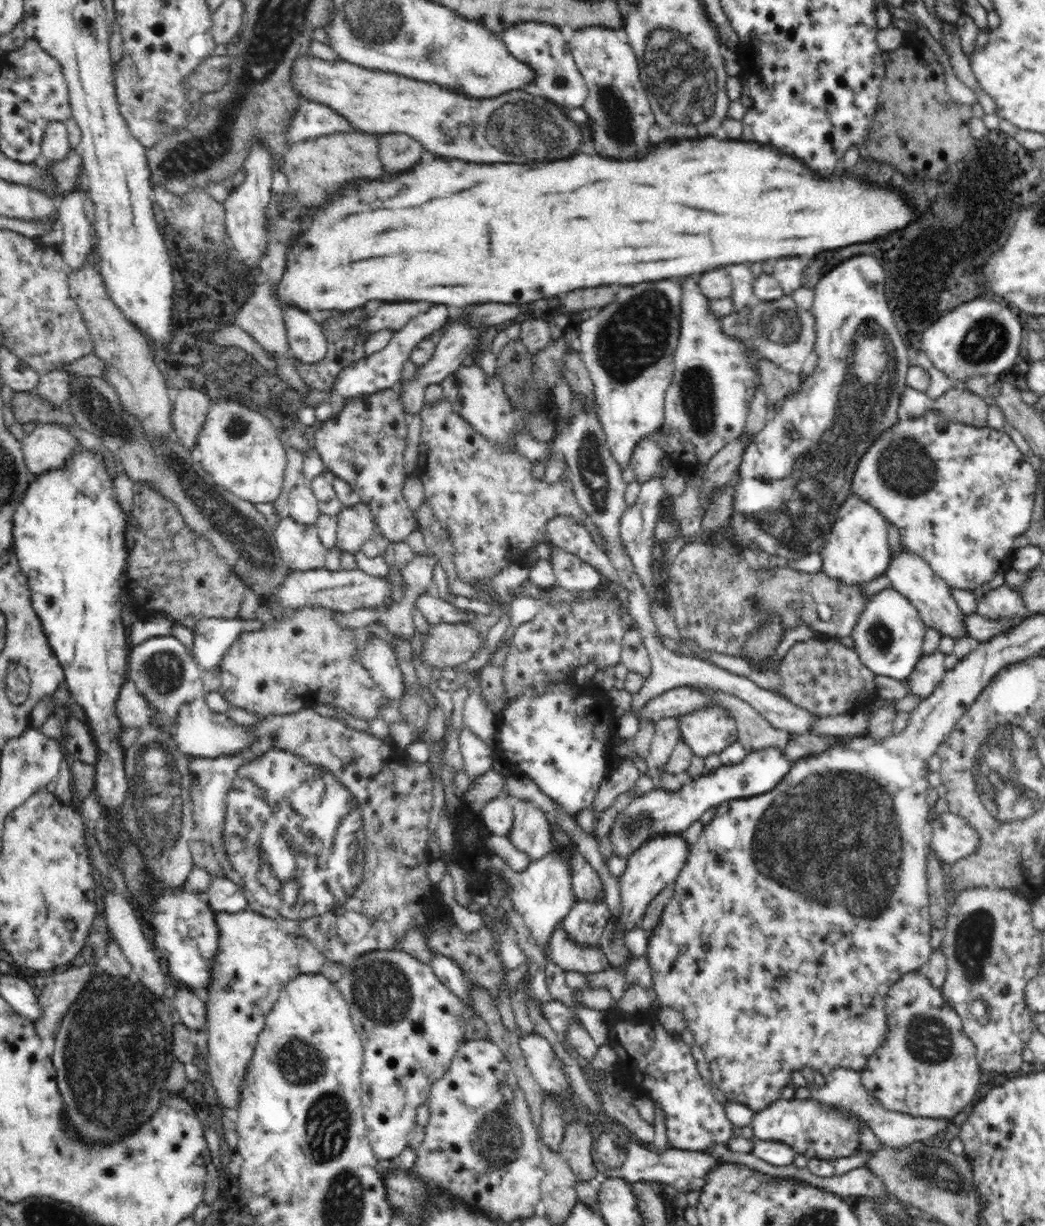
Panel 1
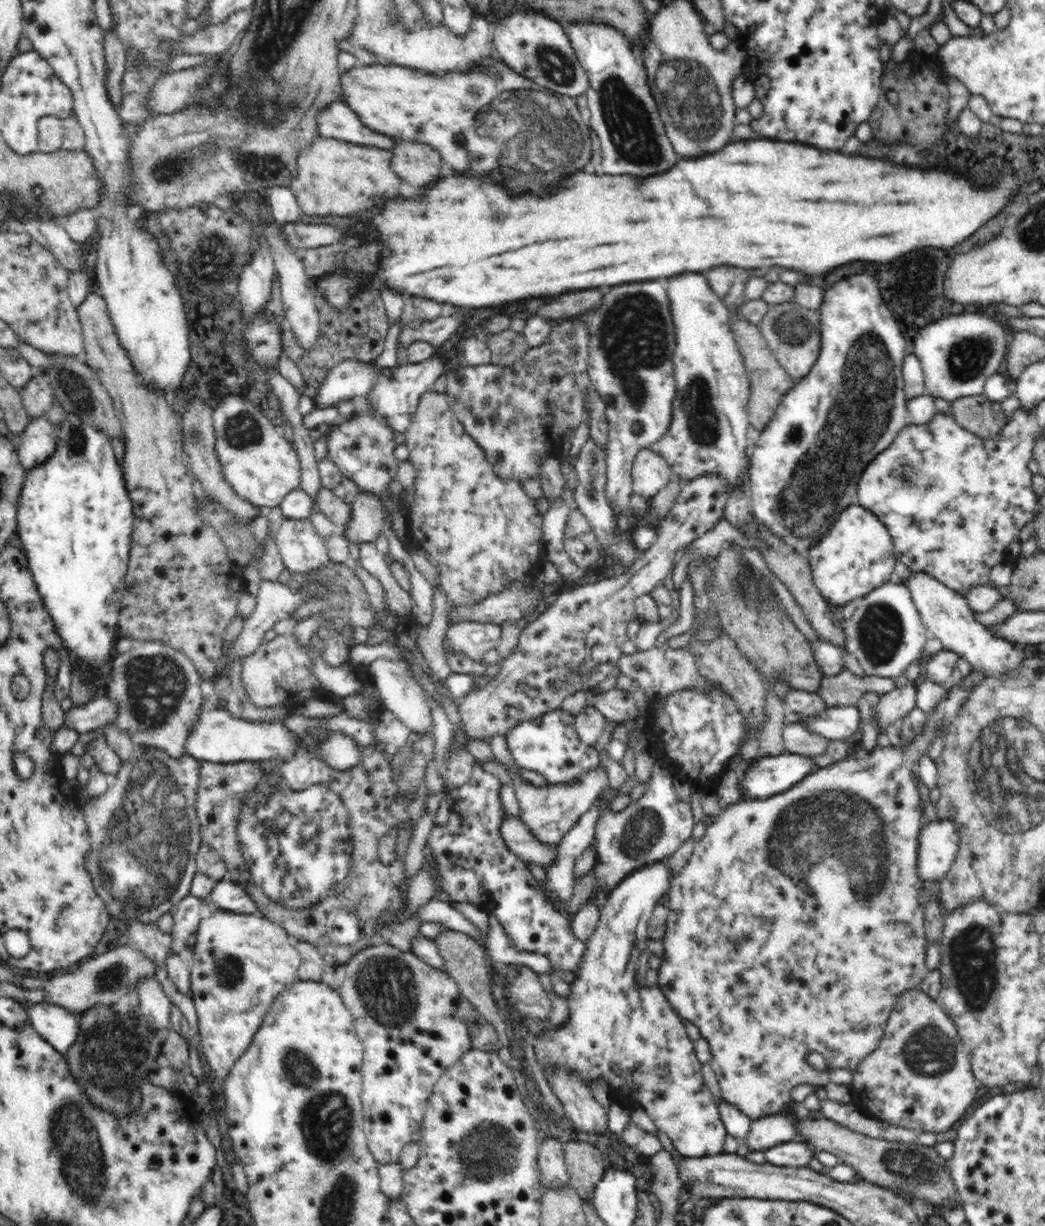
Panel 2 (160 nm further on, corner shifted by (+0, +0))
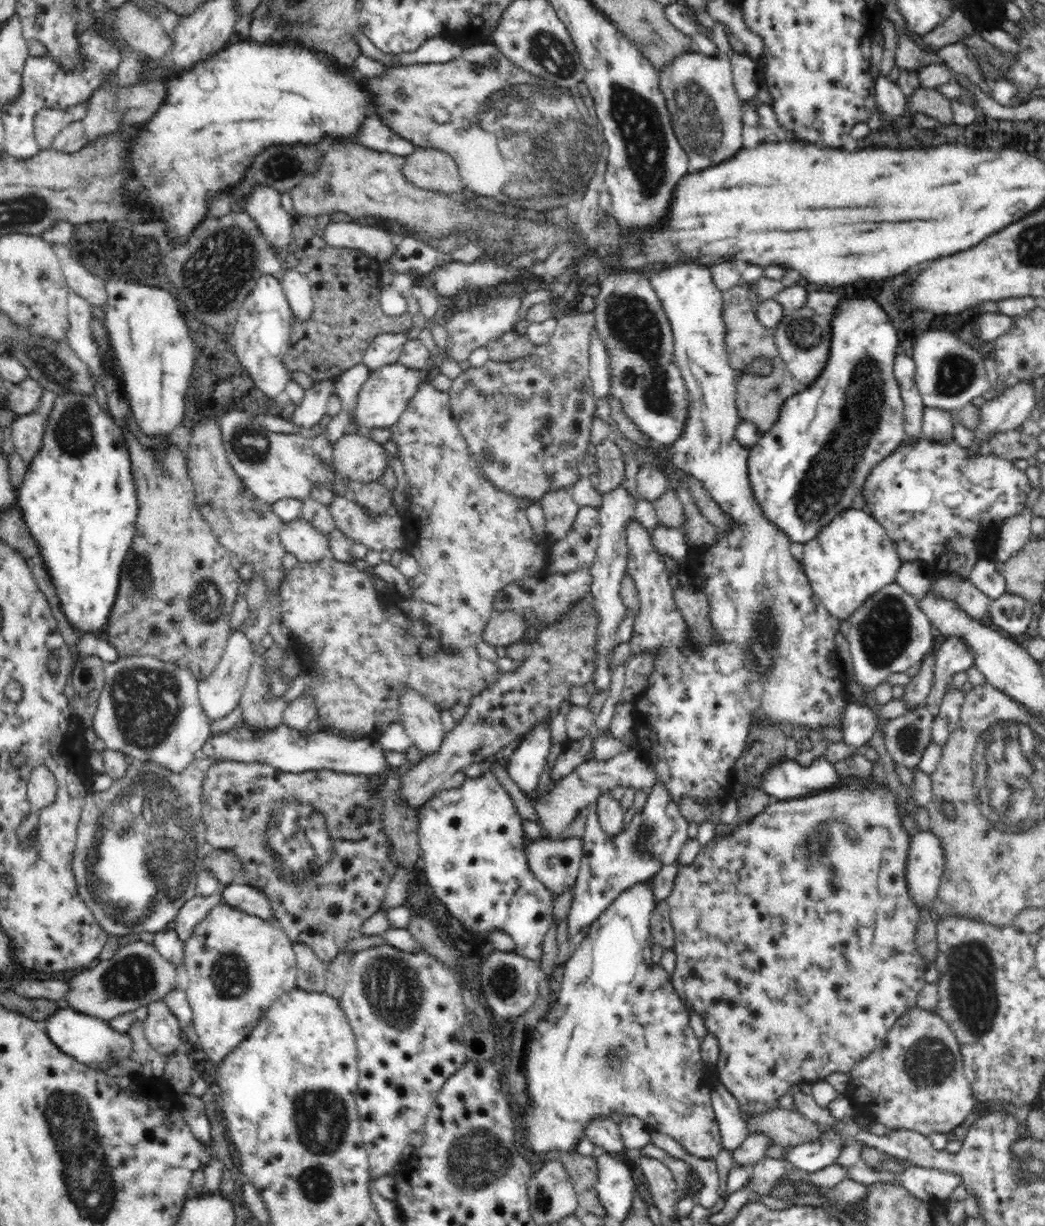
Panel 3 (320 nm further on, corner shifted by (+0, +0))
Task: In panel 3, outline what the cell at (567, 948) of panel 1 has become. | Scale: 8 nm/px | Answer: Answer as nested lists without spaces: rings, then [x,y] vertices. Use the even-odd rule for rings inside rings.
[[[491,773],[467,778],[457,789],[436,793],[422,805],[418,815],[418,842],[421,850],[421,866],[436,898],[442,901],[452,917],[460,921],[467,937],[490,935],[495,931],[507,933],[515,943],[514,952],[528,960],[539,961],[540,949],[552,923],[553,894],[530,871],[524,854],[525,832],[522,817],[510,794]]]

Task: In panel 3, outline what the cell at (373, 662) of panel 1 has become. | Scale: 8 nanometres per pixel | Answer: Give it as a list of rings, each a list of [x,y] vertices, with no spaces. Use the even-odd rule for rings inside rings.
[[[403,687],[398,698],[398,712],[406,734],[424,756],[438,752],[445,731],[440,711],[417,690]]]

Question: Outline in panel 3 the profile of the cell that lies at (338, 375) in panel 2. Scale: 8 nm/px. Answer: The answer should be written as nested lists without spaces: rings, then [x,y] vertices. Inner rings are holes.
[[[323,380],[306,389],[300,406],[296,406],[288,423],[300,429],[309,429],[318,424],[327,414],[328,400],[336,395],[335,380]]]

